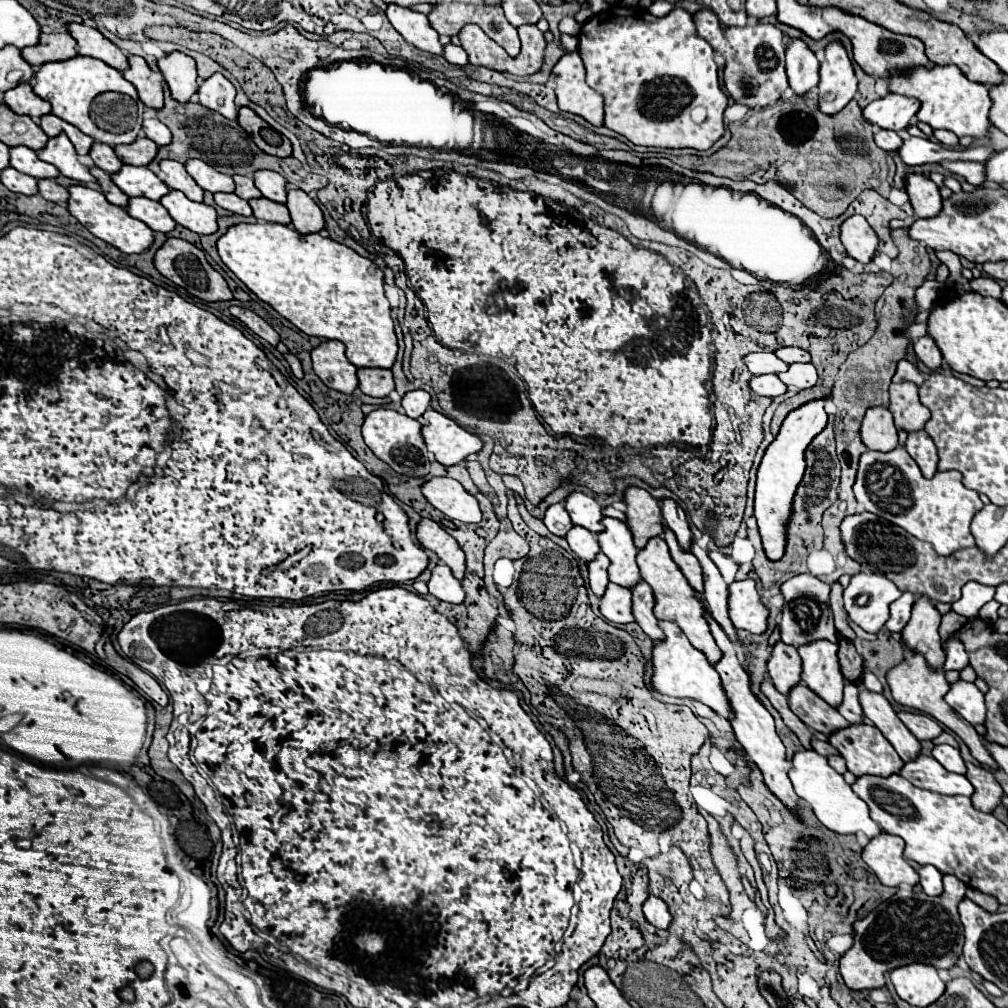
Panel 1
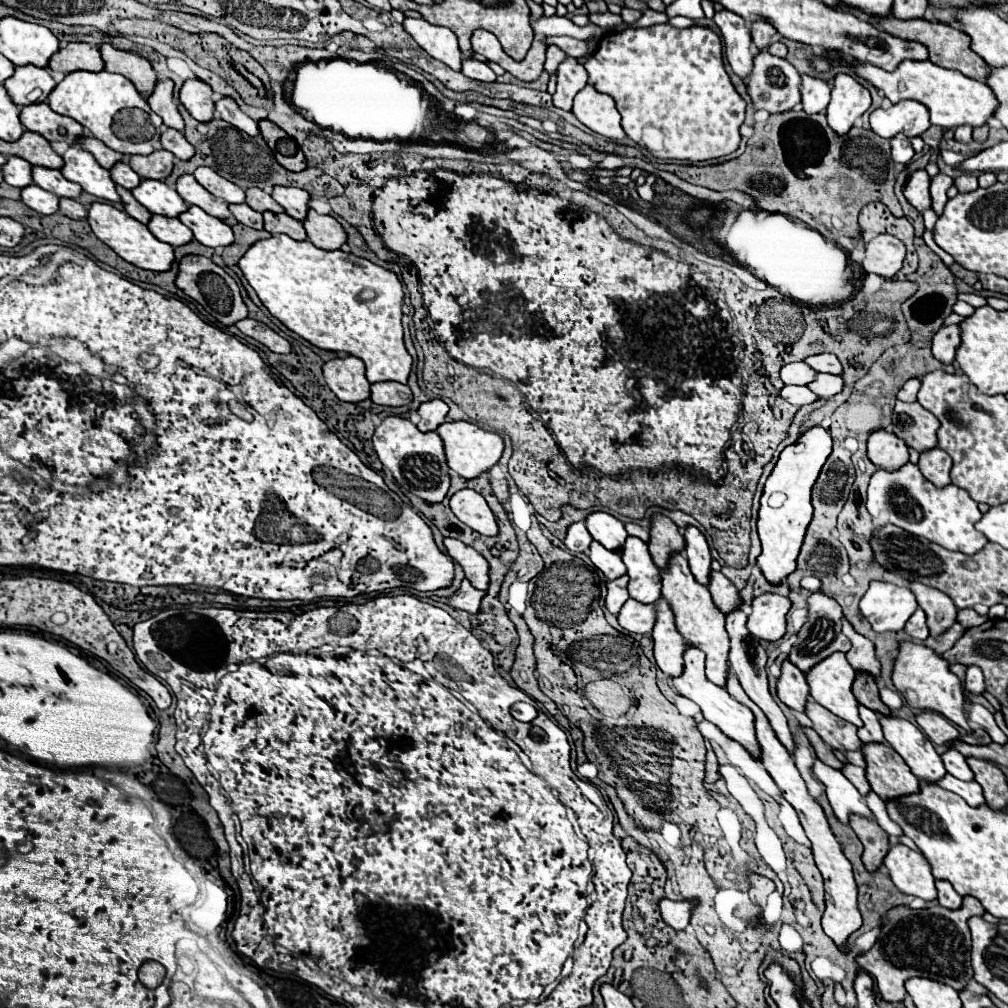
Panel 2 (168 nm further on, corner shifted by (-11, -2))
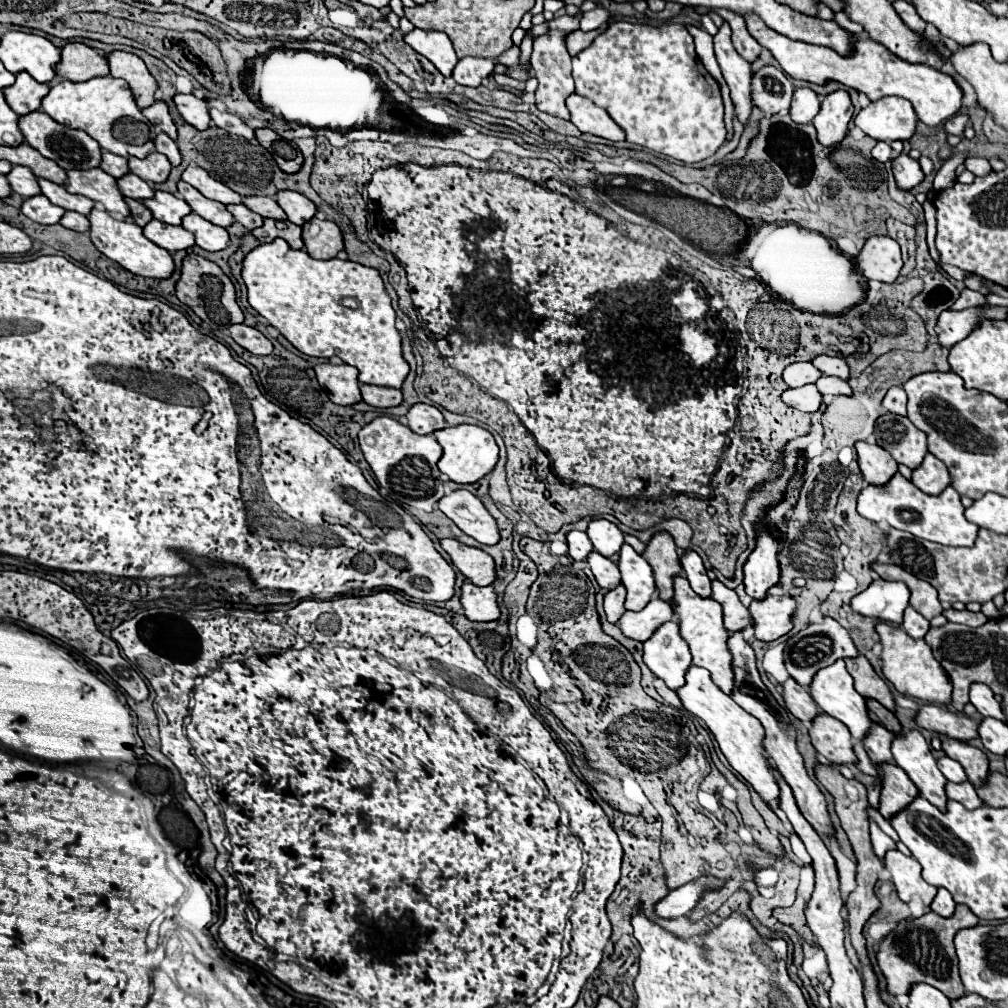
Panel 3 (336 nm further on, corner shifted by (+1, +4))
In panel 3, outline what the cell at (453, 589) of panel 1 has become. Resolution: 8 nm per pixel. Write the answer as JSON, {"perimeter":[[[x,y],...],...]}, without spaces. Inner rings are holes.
{"perimeter":[[[464,582],[462,608],[464,608],[464,616],[472,622],[492,622],[500,618],[496,590],[492,586],[480,588],[480,586],[474,586],[472,582]]]}

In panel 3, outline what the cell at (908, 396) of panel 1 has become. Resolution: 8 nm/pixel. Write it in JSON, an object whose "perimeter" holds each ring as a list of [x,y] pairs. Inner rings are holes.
{"perimeter":[[[886,412],[878,418],[874,434],[878,446],[888,450],[898,464],[904,464],[910,470],[916,470],[928,452],[926,434],[914,428],[906,416]]]}

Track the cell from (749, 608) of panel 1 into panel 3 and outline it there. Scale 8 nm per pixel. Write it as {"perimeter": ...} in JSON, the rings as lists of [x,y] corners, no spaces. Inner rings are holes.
{"perimeter":[[[768,596],[760,602],[754,600],[748,610],[756,622],[756,638],[762,642],[778,640],[794,628],[792,616],[796,612],[796,602],[788,596]]]}

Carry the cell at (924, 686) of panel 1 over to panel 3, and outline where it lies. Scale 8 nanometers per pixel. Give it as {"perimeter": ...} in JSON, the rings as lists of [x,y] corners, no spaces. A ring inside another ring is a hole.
{"perimeter":[[[878,622],[876,632],[880,636],[880,642],[884,646],[882,650],[882,672],[892,686],[904,694],[904,696],[914,696],[924,702],[934,702],[934,704],[950,704],[952,696],[952,686],[950,678],[946,678],[946,670],[938,664],[938,660],[932,656],[930,646],[924,640],[914,640],[908,636],[902,628],[894,628],[890,624]]]}

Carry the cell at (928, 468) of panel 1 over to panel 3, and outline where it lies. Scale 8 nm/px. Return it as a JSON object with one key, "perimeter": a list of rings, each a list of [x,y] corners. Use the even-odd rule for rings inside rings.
{"perimeter":[[[926,454],[920,468],[912,472],[912,484],[930,496],[938,496],[946,486],[950,486],[950,472],[932,454]]]}

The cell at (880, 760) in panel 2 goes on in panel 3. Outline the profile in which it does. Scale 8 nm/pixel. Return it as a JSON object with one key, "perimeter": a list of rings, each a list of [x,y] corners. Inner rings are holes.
{"perimeter":[[[894,764],[878,766],[882,776],[882,794],[880,794],[880,808],[878,812],[890,820],[898,810],[904,810],[920,792],[914,782],[906,776],[906,772]]]}

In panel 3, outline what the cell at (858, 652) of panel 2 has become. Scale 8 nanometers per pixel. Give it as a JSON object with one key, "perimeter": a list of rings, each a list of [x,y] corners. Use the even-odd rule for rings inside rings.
{"perimeter":[[[864,656],[846,660],[846,668],[854,678],[854,688],[864,698],[872,698],[872,700],[880,702],[882,706],[886,706],[888,710],[896,712],[896,702],[894,702],[894,696],[892,696],[888,684],[874,672],[874,668],[870,666],[870,662]]]}

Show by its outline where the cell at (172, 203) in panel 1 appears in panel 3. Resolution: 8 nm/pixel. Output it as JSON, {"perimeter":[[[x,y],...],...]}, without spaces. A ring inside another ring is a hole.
{"perimeter":[[[194,212],[184,218],[182,226],[196,236],[196,244],[198,244],[202,250],[218,252],[218,250],[224,250],[224,248],[230,244],[230,236],[228,236],[228,232],[226,232],[224,228],[214,226],[212,222],[200,218],[200,216],[194,214]]]}

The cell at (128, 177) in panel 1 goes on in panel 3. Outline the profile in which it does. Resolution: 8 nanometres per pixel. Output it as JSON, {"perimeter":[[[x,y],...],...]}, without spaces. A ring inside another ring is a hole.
{"perimeter":[[[160,190],[154,194],[154,198],[144,200],[144,206],[154,214],[156,220],[174,224],[174,226],[180,226],[182,218],[192,212],[190,206],[182,198],[176,198],[174,194],[160,192]]]}

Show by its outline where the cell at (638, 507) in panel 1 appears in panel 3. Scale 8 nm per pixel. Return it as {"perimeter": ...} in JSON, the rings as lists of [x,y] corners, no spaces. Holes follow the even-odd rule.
{"perimeter":[[[658,532],[650,540],[650,544],[644,550],[644,560],[652,566],[656,586],[660,590],[660,598],[670,604],[670,598],[674,598],[674,578],[678,574],[684,576],[682,564],[676,554],[676,544],[668,532]]]}

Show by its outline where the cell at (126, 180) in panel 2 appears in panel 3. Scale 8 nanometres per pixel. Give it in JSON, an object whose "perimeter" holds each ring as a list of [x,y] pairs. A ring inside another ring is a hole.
{"perimeter":[[[126,174],[126,178],[120,178],[118,188],[126,198],[134,198],[134,200],[146,200],[154,196],[154,188],[134,174]]]}

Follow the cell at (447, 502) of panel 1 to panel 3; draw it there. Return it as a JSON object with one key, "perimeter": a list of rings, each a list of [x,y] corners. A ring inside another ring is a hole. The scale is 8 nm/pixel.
{"perimeter":[[[454,490],[438,502],[438,508],[476,542],[490,546],[500,542],[500,530],[496,520],[490,516],[482,500],[472,492]]]}

